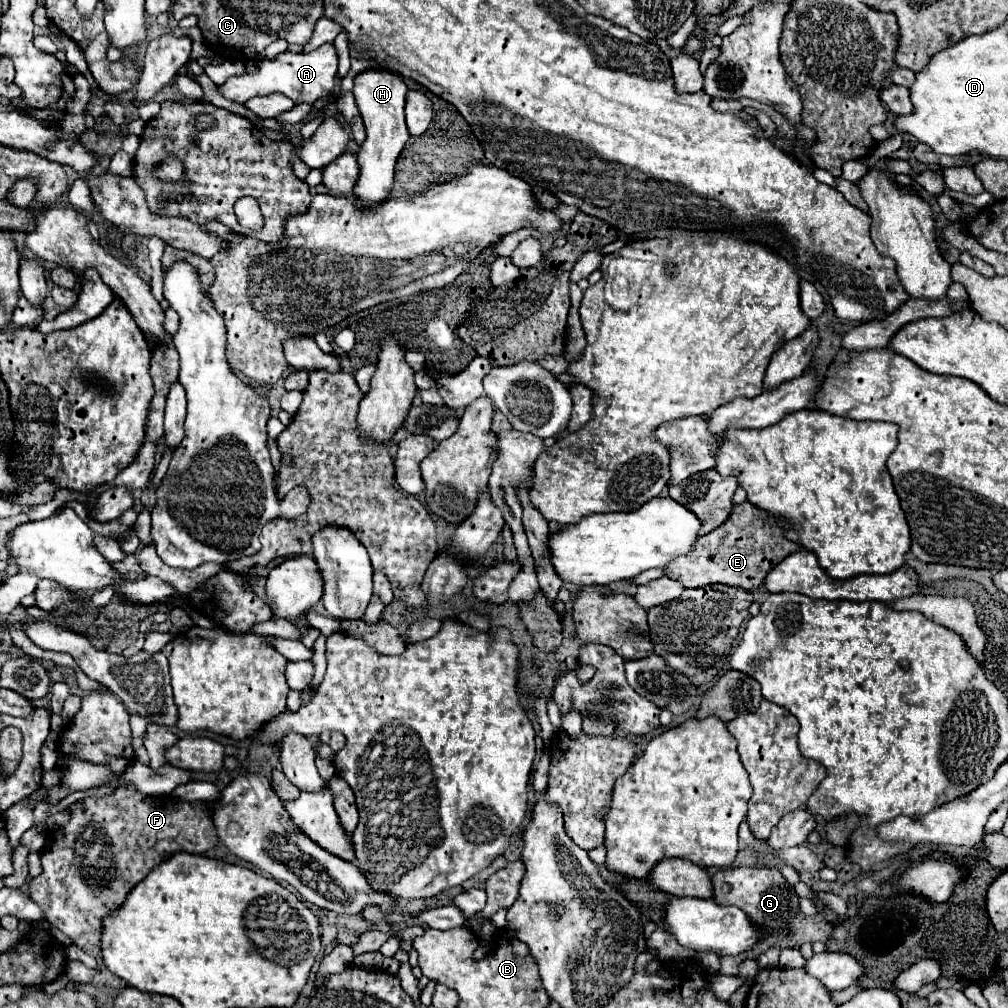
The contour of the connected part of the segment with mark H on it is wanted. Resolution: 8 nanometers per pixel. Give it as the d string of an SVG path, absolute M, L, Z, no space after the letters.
M385 68L363 70L359 72L359 76L355 76L353 94L367 128L367 140L359 148L361 172L353 194L359 198L363 206L375 206L377 202L383 202L389 196L389 190L393 186L395 160L401 154L405 142L409 140L409 130L405 126L405 114L403 114L407 92L409 88L403 82L403 78Z

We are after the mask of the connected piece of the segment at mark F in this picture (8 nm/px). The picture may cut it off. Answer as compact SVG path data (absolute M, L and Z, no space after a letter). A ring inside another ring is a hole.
M121 786L105 798L91 796L71 804L67 810L69 810L69 822L65 826L59 826L55 832L51 832L51 836L47 836L49 846L41 850L43 872L29 880L29 896L43 910L47 922L59 928L65 936L69 936L73 944L79 946L89 956L97 956L101 950L103 918L111 910L119 908L127 898L129 890L137 882L141 882L161 860L175 854L177 850L203 854L217 844L215 828L209 816L205 814L203 806L199 802L195 804L181 802L181 800L177 802L173 796L145 798L139 796L139 792L135 792L133 788Z

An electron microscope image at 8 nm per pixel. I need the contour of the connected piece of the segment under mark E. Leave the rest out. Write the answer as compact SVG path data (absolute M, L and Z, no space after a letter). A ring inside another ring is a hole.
M743 502L733 506L729 518L719 528L699 538L699 546L695 546L695 552L691 556L681 556L667 564L665 574L673 580L679 580L687 588L701 588L721 582L755 592L763 586L765 576L771 572L773 566L799 550L801 546L787 538L785 530L773 516L767 516L757 506ZM695 554L699 558L695 558Z

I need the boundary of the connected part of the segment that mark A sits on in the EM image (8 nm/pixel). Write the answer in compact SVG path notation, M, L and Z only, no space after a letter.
M327 42L311 52L285 52L273 60L261 60L257 68L259 68L257 74L233 76L225 84L217 86L219 94L223 98L239 102L239 104L245 104L251 96L263 96L263 94L271 94L271 92L283 92L295 104L299 104L299 102L313 104L319 98L325 98L327 102L333 100L335 76L337 76L337 50L335 50L333 42Z

